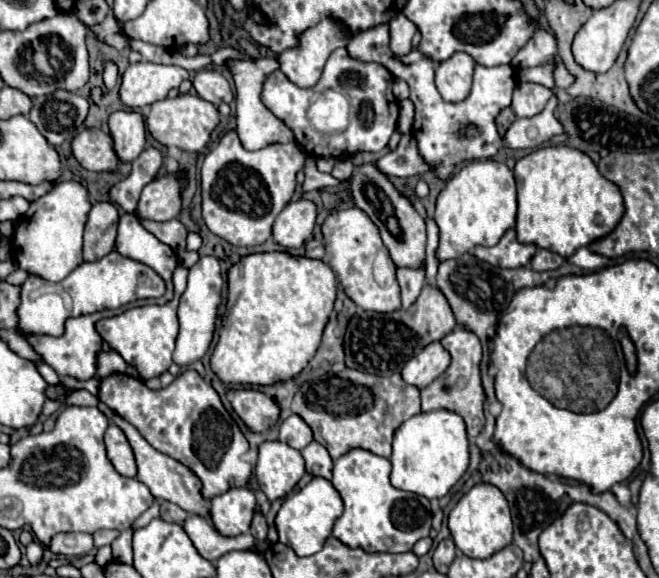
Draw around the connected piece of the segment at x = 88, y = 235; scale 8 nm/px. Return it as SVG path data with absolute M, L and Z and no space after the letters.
M98 202L92 206L84 230L84 260L94 262L114 250L118 226L118 210L112 202Z

